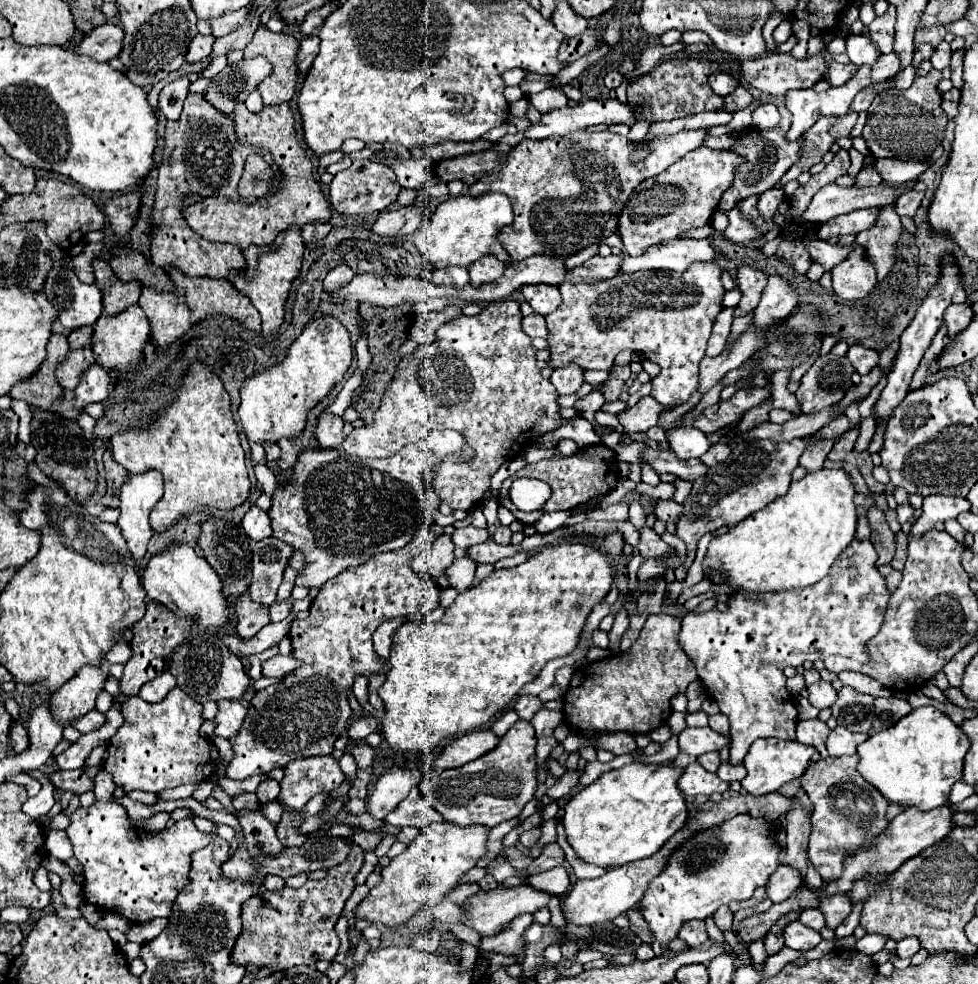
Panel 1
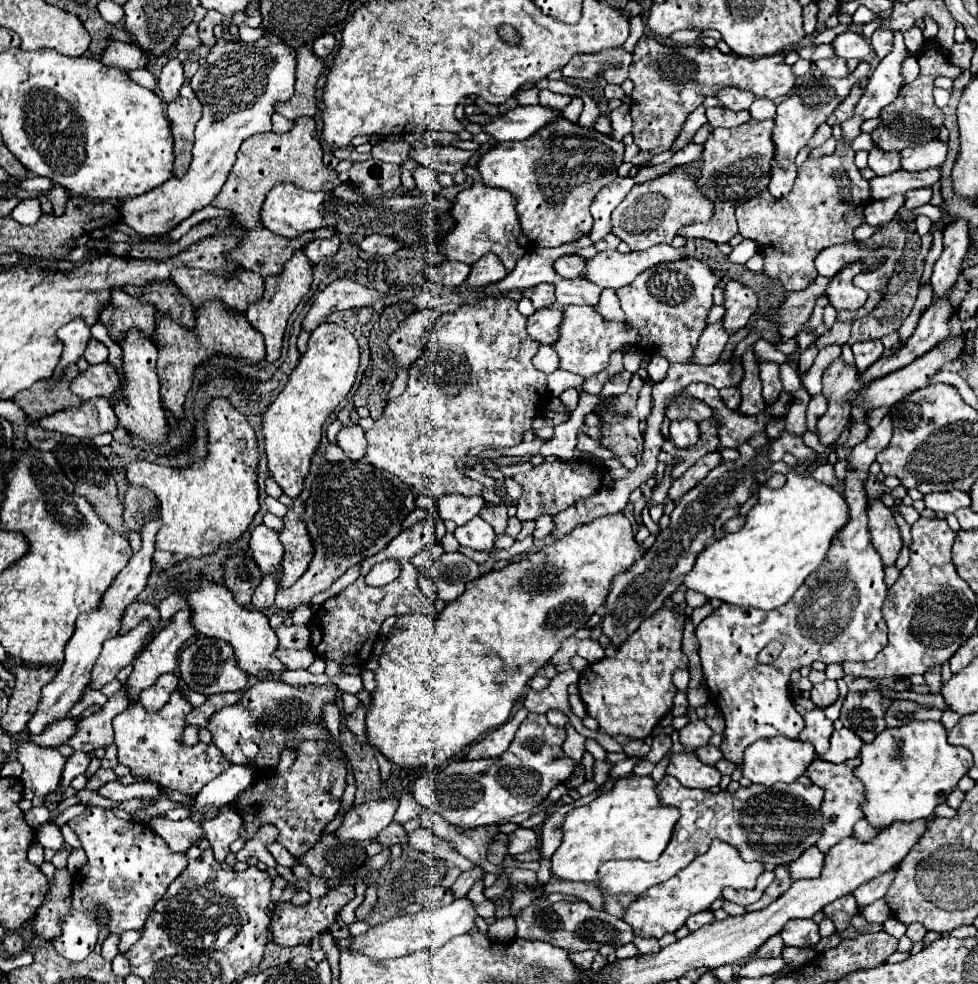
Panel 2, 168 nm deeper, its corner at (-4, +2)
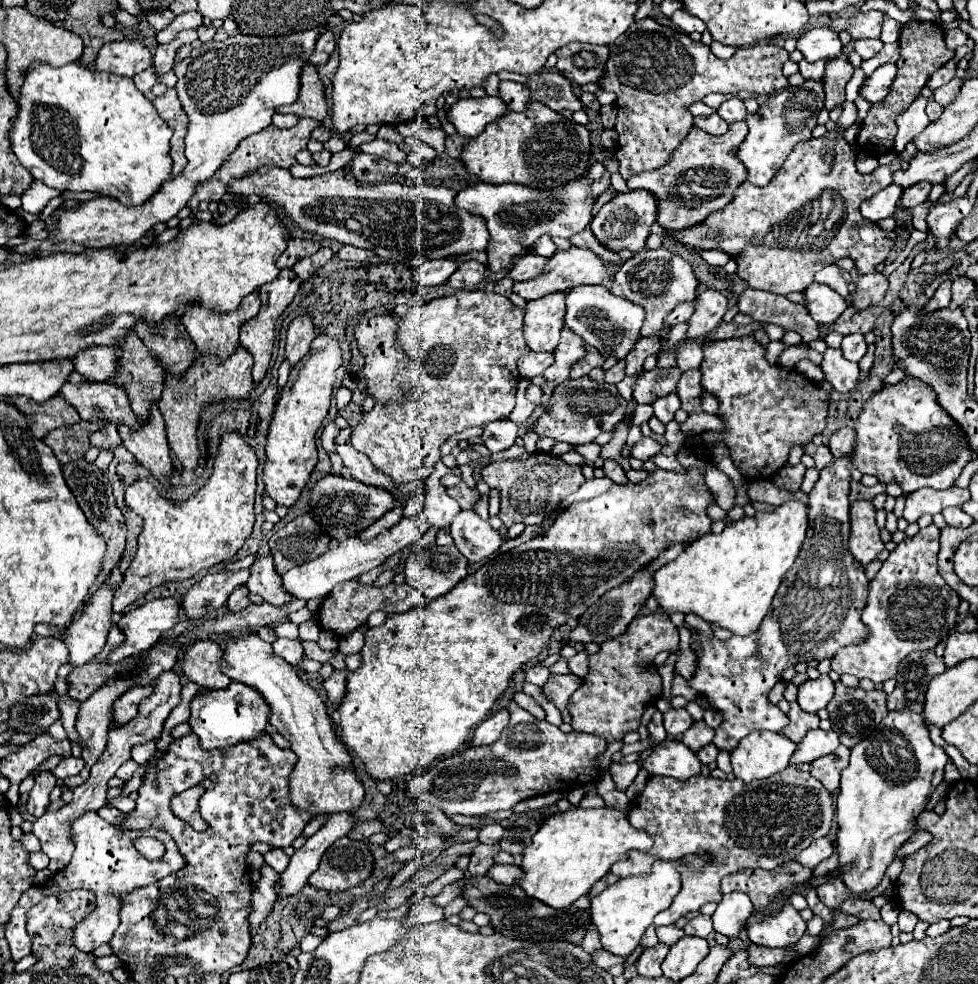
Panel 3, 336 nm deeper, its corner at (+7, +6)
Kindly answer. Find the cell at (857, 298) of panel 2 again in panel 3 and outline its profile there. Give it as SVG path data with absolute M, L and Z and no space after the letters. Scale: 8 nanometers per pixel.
M812 282L804 290L804 306L818 324L834 324L846 310L846 300L830 286Z

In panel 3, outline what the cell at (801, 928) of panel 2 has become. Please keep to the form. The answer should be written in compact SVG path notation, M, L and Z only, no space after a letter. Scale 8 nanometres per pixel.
M784 904L782 910L754 922L746 930L752 942L770 948L794 946L804 932L806 932L806 922L790 904Z

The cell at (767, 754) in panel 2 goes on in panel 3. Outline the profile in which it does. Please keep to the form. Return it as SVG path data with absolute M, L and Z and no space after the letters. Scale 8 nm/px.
M752 732L730 752L736 778L744 782L770 778L788 766L796 744L776 732Z

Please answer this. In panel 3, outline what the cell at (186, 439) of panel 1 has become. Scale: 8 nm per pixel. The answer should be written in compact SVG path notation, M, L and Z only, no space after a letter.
M224 434L220 452L206 486L182 504L172 504L162 498L156 488L144 480L126 488L126 506L144 520L144 530L138 536L138 552L124 574L124 584L112 600L112 610L122 614L128 604L166 582L190 580L200 570L208 570L236 556L252 534L254 498L256 498L256 468L254 450L240 434Z

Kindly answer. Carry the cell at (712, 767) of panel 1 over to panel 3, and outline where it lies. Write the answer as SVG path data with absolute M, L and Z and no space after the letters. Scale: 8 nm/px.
M704 720L700 722L694 722L692 728L688 728L688 732L684 732L682 736L682 742L692 750L692 752L698 752L702 746L710 744L714 738L714 730L710 726L706 726Z

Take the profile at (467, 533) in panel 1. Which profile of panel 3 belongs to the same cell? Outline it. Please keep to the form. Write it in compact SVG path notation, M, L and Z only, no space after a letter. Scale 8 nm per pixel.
M462 510L456 516L450 526L450 536L454 538L456 548L466 556L470 564L488 558L502 544L500 534L472 510Z

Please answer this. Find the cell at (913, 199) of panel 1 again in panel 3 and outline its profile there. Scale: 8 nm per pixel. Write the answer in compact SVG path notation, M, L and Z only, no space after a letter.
M914 184L914 186L906 188L904 194L902 194L902 200L900 200L902 206L904 208L914 208L914 206L926 202L928 194L930 194L930 188L932 188L932 184Z

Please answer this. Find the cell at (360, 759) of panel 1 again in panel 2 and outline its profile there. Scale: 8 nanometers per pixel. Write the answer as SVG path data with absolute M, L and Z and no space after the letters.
M361 704L349 718L347 718L347 728L355 734L357 742L361 744L367 744L367 726L365 726L365 714L367 714L367 708Z

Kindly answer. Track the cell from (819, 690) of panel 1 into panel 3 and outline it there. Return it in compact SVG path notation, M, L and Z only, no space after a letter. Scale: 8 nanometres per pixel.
M820 674L816 680L806 680L798 686L798 704L804 712L818 712L834 696L834 682L828 674Z

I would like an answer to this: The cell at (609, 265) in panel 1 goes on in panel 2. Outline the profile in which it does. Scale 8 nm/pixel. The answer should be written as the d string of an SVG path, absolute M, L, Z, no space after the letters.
M563 256L555 262L555 270L561 276L569 276L569 278L585 278L587 272L587 260L583 256Z

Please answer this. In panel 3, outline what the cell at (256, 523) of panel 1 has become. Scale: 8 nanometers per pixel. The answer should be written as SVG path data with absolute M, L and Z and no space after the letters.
M258 556L258 560L250 568L250 580L246 586L250 592L260 594L266 602L276 604L280 608L290 600L290 596L280 586L280 578L276 576L272 556Z

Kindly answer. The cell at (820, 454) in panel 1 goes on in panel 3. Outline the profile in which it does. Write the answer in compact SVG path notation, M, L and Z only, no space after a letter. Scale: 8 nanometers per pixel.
M828 348L824 352L824 360L820 366L826 374L826 382L830 382L836 392L852 392L856 388L860 374L858 364L844 360L838 348Z

